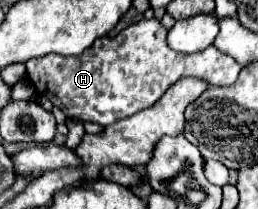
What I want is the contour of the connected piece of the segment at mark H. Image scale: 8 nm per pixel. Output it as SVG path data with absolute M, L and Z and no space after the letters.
M143 19L124 28L114 38L98 38L86 54L68 58L48 54L44 58L32 58L26 62L26 76L36 92L52 100L52 104L68 118L96 122L100 126L108 126L152 106L178 78L184 76L202 78L210 86L228 86L236 82L242 70L240 64L218 48L208 46L204 56L178 54L168 48L166 36L168 30L158 19Z

